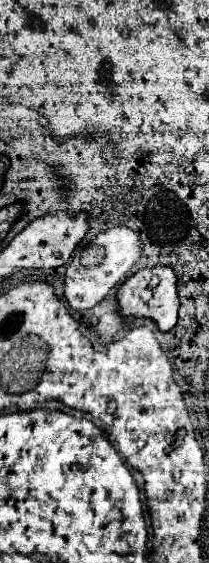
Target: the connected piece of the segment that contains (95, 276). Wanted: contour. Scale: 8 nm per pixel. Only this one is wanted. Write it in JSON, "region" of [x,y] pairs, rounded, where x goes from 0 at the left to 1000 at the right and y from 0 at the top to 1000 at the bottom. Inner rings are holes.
{"region":[[[541,403],[522,410],[474,414],[445,428],[426,428],[368,453],[340,460],[340,471],[301,492],[301,524],[340,549],[397,552],[483,538],[512,520],[617,485],[617,478],[675,456],[675,432],[646,410],[608,403]]]}

